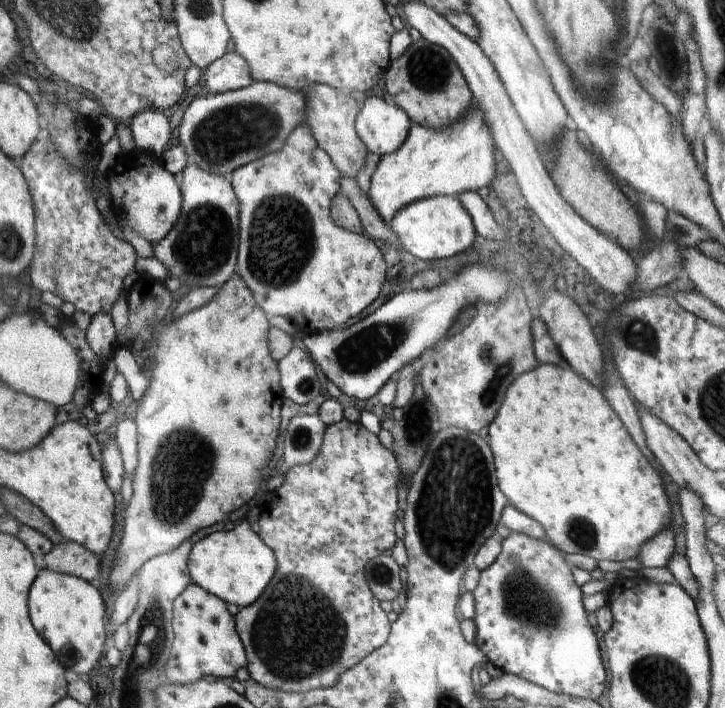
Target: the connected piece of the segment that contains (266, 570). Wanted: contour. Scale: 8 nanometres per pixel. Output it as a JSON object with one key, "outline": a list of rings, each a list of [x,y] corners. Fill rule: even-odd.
{"outline":[[[243,519],[230,532],[214,532],[196,542],[188,558],[189,574],[195,584],[239,609],[248,607],[260,597],[272,580],[276,567],[272,549],[262,542],[259,534]]]}

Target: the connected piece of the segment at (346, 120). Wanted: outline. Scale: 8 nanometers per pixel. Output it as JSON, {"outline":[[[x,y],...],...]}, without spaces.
{"outline":[[[314,84],[310,90],[304,90],[304,98],[306,98],[304,123],[310,126],[314,140],[330,156],[332,164],[338,168],[342,176],[356,179],[356,174],[364,168],[364,160],[368,154],[368,149],[358,138],[355,127],[360,106],[348,91],[332,88],[326,84]]]}

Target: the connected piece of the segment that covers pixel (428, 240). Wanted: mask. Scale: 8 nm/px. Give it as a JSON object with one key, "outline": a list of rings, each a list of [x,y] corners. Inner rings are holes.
{"outline":[[[438,195],[430,198],[423,198],[418,202],[413,202],[396,212],[396,216],[392,218],[389,226],[392,232],[399,240],[400,246],[404,250],[408,250],[412,256],[420,258],[420,260],[444,260],[444,258],[458,261],[464,258],[464,254],[469,251],[474,244],[476,238],[476,230],[472,218],[468,216],[466,208],[462,206],[462,202],[458,200],[458,196]]]}

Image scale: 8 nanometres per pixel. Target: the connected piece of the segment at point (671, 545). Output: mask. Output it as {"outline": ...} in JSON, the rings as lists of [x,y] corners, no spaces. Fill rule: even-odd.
{"outline":[[[668,524],[660,534],[656,534],[652,540],[640,546],[636,559],[644,568],[666,568],[666,564],[670,562],[670,556],[677,550],[675,543],[673,528]]]}

